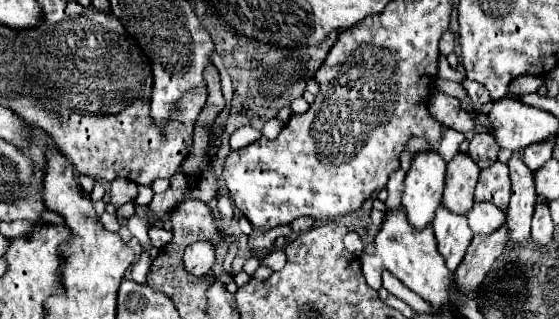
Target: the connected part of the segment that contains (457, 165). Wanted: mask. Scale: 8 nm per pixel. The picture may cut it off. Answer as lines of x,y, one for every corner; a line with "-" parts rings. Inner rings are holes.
458,152
448,162
446,190
442,200
446,208
454,210
456,214
466,214
474,204
474,190
478,176
480,176
478,164
466,152

